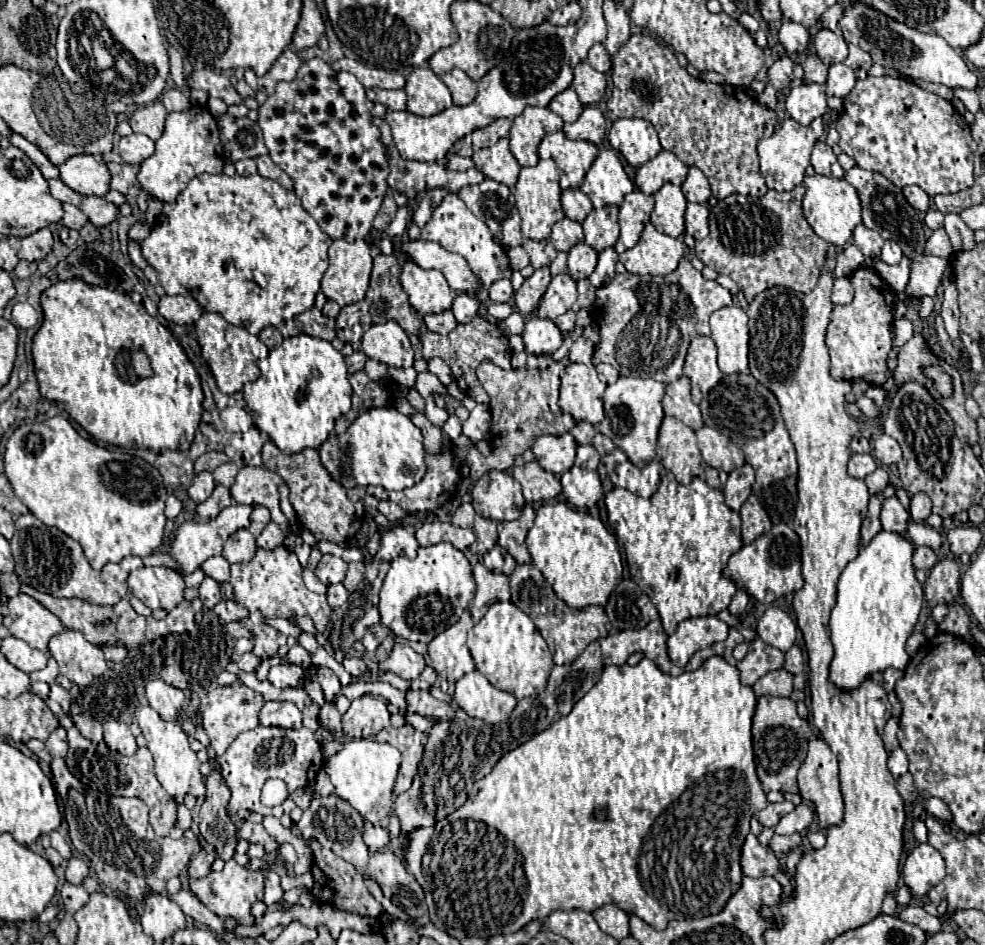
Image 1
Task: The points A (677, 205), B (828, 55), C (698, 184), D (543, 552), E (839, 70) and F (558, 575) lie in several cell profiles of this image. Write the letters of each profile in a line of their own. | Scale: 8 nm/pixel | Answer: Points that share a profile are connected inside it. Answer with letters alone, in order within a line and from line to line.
A
B
C
D F
E

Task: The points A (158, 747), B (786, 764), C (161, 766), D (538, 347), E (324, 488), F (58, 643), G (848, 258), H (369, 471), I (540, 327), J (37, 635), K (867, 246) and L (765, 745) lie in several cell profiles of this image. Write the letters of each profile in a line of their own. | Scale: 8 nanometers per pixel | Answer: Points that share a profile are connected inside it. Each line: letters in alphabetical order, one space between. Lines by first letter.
A C
B L
D I
E
F
G
H
J
K

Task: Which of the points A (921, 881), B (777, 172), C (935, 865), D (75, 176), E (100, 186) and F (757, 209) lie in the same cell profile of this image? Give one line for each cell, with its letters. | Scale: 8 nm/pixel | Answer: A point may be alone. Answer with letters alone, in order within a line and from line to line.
A C
B
D E
F

